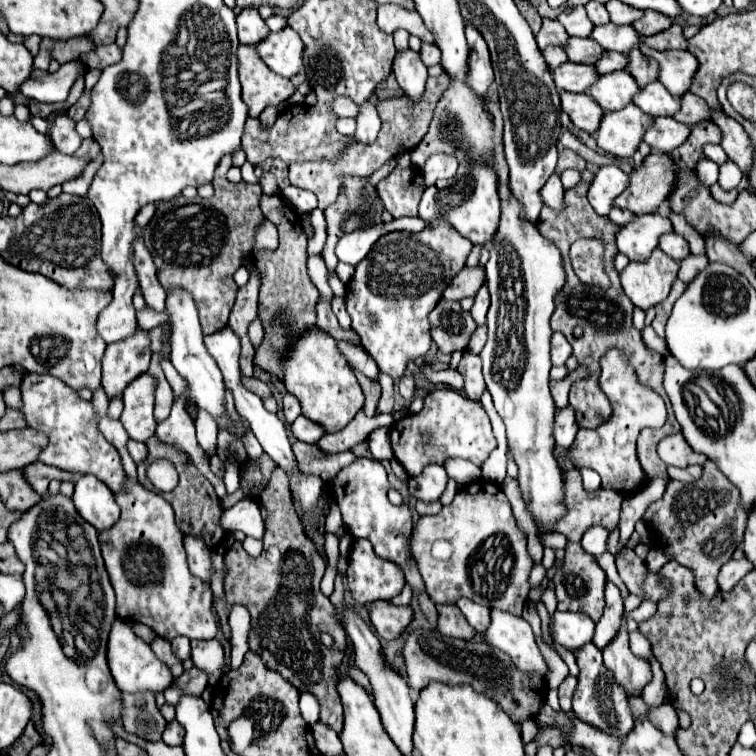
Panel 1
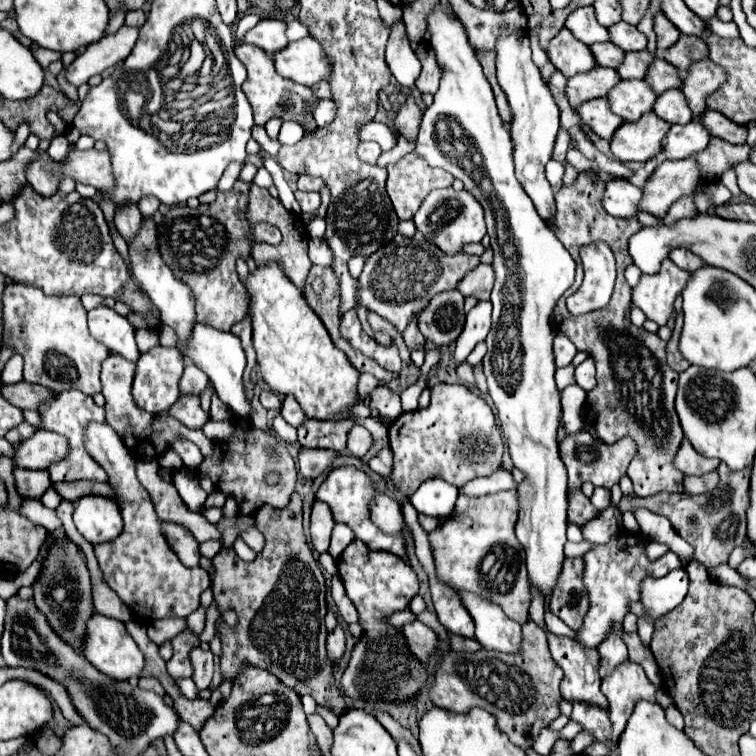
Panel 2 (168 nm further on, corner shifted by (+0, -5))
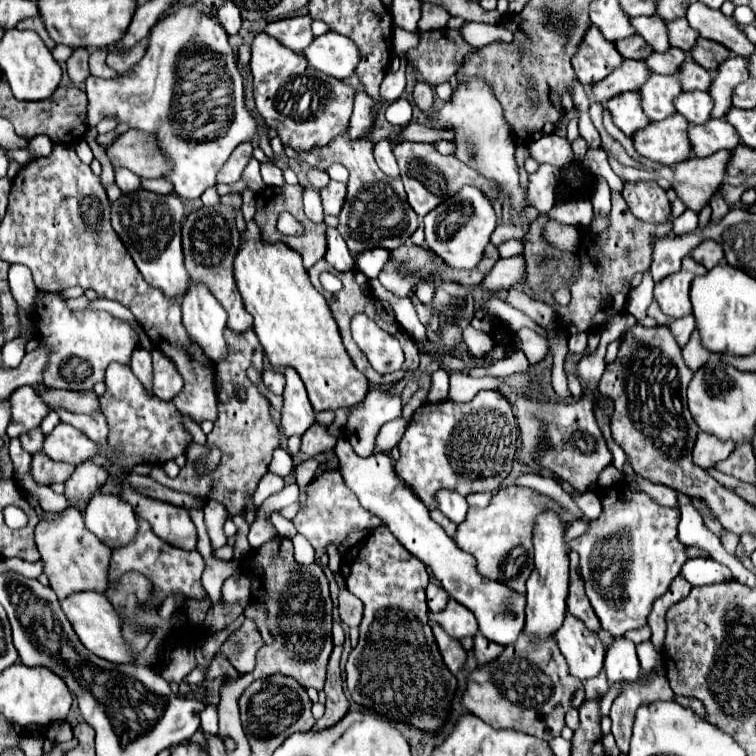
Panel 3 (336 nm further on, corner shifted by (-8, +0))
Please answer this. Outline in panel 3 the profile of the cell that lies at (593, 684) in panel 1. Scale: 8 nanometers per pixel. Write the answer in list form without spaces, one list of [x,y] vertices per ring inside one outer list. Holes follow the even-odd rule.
[[[566,614],[564,624],[554,632],[562,656],[568,662],[570,674],[578,680],[588,680],[598,676],[604,662],[606,646],[596,632],[590,632],[572,614]]]

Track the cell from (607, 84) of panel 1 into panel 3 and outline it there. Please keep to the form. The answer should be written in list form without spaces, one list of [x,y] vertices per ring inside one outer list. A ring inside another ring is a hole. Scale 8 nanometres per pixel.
[[[652,74],[646,84],[638,90],[640,94],[640,104],[644,114],[650,118],[650,122],[664,120],[672,112],[676,112],[672,100],[682,92],[680,82],[676,76],[662,76],[662,74]]]

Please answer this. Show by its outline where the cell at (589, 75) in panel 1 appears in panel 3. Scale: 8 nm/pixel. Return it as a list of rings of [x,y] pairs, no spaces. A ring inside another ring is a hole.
[[[624,60],[622,66],[614,68],[612,74],[608,74],[604,80],[592,84],[592,94],[596,102],[604,102],[620,92],[638,90],[640,84],[650,76],[650,70],[644,62],[638,60]]]

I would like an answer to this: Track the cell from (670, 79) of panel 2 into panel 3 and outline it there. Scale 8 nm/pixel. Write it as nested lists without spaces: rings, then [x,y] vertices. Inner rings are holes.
[[[692,60],[682,62],[680,70],[678,70],[678,80],[682,84],[682,90],[708,90],[712,76],[708,70],[704,70],[702,66],[698,66]]]

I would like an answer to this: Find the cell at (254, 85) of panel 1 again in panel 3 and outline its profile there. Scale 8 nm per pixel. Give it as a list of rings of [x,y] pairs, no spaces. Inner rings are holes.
[[[260,32],[252,42],[254,76],[254,100],[258,114],[268,122],[270,128],[278,132],[284,144],[292,148],[312,148],[316,144],[328,144],[336,134],[344,132],[350,114],[354,90],[332,76],[324,76],[308,68],[302,54],[280,46],[278,40]]]

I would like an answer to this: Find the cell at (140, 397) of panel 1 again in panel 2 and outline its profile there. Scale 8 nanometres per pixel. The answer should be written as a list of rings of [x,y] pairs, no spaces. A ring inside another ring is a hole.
[[[162,345],[152,347],[136,363],[136,375],[134,375],[134,387],[132,387],[136,405],[148,413],[168,411],[170,405],[180,397],[178,381],[182,377],[182,371],[184,371],[184,357],[176,347],[162,347]]]

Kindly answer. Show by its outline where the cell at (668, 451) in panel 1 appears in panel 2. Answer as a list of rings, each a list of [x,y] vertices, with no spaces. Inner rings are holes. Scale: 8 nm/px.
[[[684,439],[674,463],[676,463],[676,467],[678,467],[684,475],[706,475],[706,473],[714,471],[720,461],[718,461],[718,459],[702,457],[700,453],[696,453],[696,449],[692,447],[692,443],[690,443],[688,439]]]

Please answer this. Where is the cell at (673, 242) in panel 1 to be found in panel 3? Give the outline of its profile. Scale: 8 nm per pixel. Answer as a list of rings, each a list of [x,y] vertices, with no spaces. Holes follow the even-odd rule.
[[[704,240],[704,242],[700,242],[700,244],[692,250],[690,256],[692,256],[698,264],[706,266],[708,270],[714,268],[716,264],[720,264],[720,262],[724,260],[724,252],[722,252],[720,244],[716,244],[716,242],[712,242],[712,240]]]

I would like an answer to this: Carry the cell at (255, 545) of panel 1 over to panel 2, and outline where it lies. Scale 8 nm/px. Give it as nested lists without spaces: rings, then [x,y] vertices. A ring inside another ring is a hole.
[[[248,529],[248,531],[242,531],[240,537],[248,543],[248,546],[252,548],[256,553],[262,551],[262,545],[264,545],[264,536],[260,535],[258,529]]]

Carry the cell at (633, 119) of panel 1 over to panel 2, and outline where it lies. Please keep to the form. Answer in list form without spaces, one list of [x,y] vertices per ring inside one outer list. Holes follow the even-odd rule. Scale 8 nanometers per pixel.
[[[646,113],[638,123],[624,123],[612,137],[610,147],[616,159],[626,161],[650,161],[662,149],[662,139],[666,137],[670,123],[656,117],[656,113]]]

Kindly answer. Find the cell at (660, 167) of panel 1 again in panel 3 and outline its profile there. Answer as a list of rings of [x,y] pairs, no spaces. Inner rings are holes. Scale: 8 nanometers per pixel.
[[[730,150],[714,152],[706,158],[690,156],[672,168],[672,190],[686,208],[700,212],[702,206],[708,204],[712,192],[724,182],[724,164],[728,164],[728,152]]]

